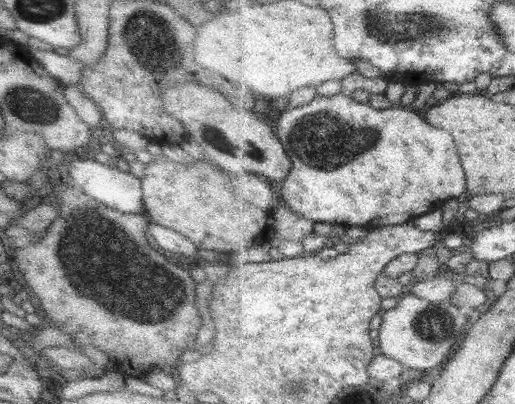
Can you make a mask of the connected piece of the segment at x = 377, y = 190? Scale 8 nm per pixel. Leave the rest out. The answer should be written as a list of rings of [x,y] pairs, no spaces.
[[[339,93],[332,97],[318,96],[311,104],[305,105],[305,107],[293,110],[284,109],[284,112],[277,119],[273,120],[273,123],[278,137],[281,139],[281,144],[288,151],[289,158],[292,159],[294,166],[289,177],[277,185],[280,202],[316,223],[331,223],[335,226],[347,227],[369,225],[373,219],[377,218],[385,221],[386,226],[397,226],[413,222],[415,219],[432,211],[443,209],[449,200],[461,197],[463,193],[468,192],[467,179],[465,179],[465,173],[463,173],[464,166],[461,167],[461,157],[459,157],[457,147],[455,147],[453,135],[443,131],[443,129],[437,129],[437,127],[429,125],[423,117],[423,112],[415,112],[408,107],[402,106],[393,106],[387,110],[373,109],[371,105],[358,103],[345,93]]]

